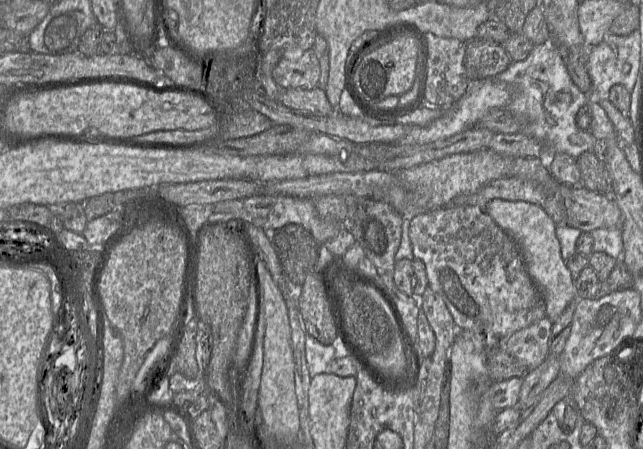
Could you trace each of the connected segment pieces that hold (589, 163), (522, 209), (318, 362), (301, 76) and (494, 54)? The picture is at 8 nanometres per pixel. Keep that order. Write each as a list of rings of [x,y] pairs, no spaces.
[[[591,151],[582,153],[577,161],[582,186],[594,192],[612,195],[612,178],[605,163],[601,162]]]
[[[493,199],[485,211],[519,246],[527,272],[541,293],[547,317],[553,323],[571,302],[578,299],[574,279],[561,256],[557,225],[540,206],[525,201]]]
[[[307,334],[305,338],[305,355],[308,371],[312,378],[317,374],[326,373],[327,365],[333,359],[352,354],[339,336],[335,338],[332,344],[324,345]]]
[[[313,48],[305,50],[298,58],[282,58],[272,76],[283,88],[313,89],[318,87],[320,63]]]
[[[475,37],[467,42],[464,65],[470,80],[496,78],[510,63],[501,44]]]

